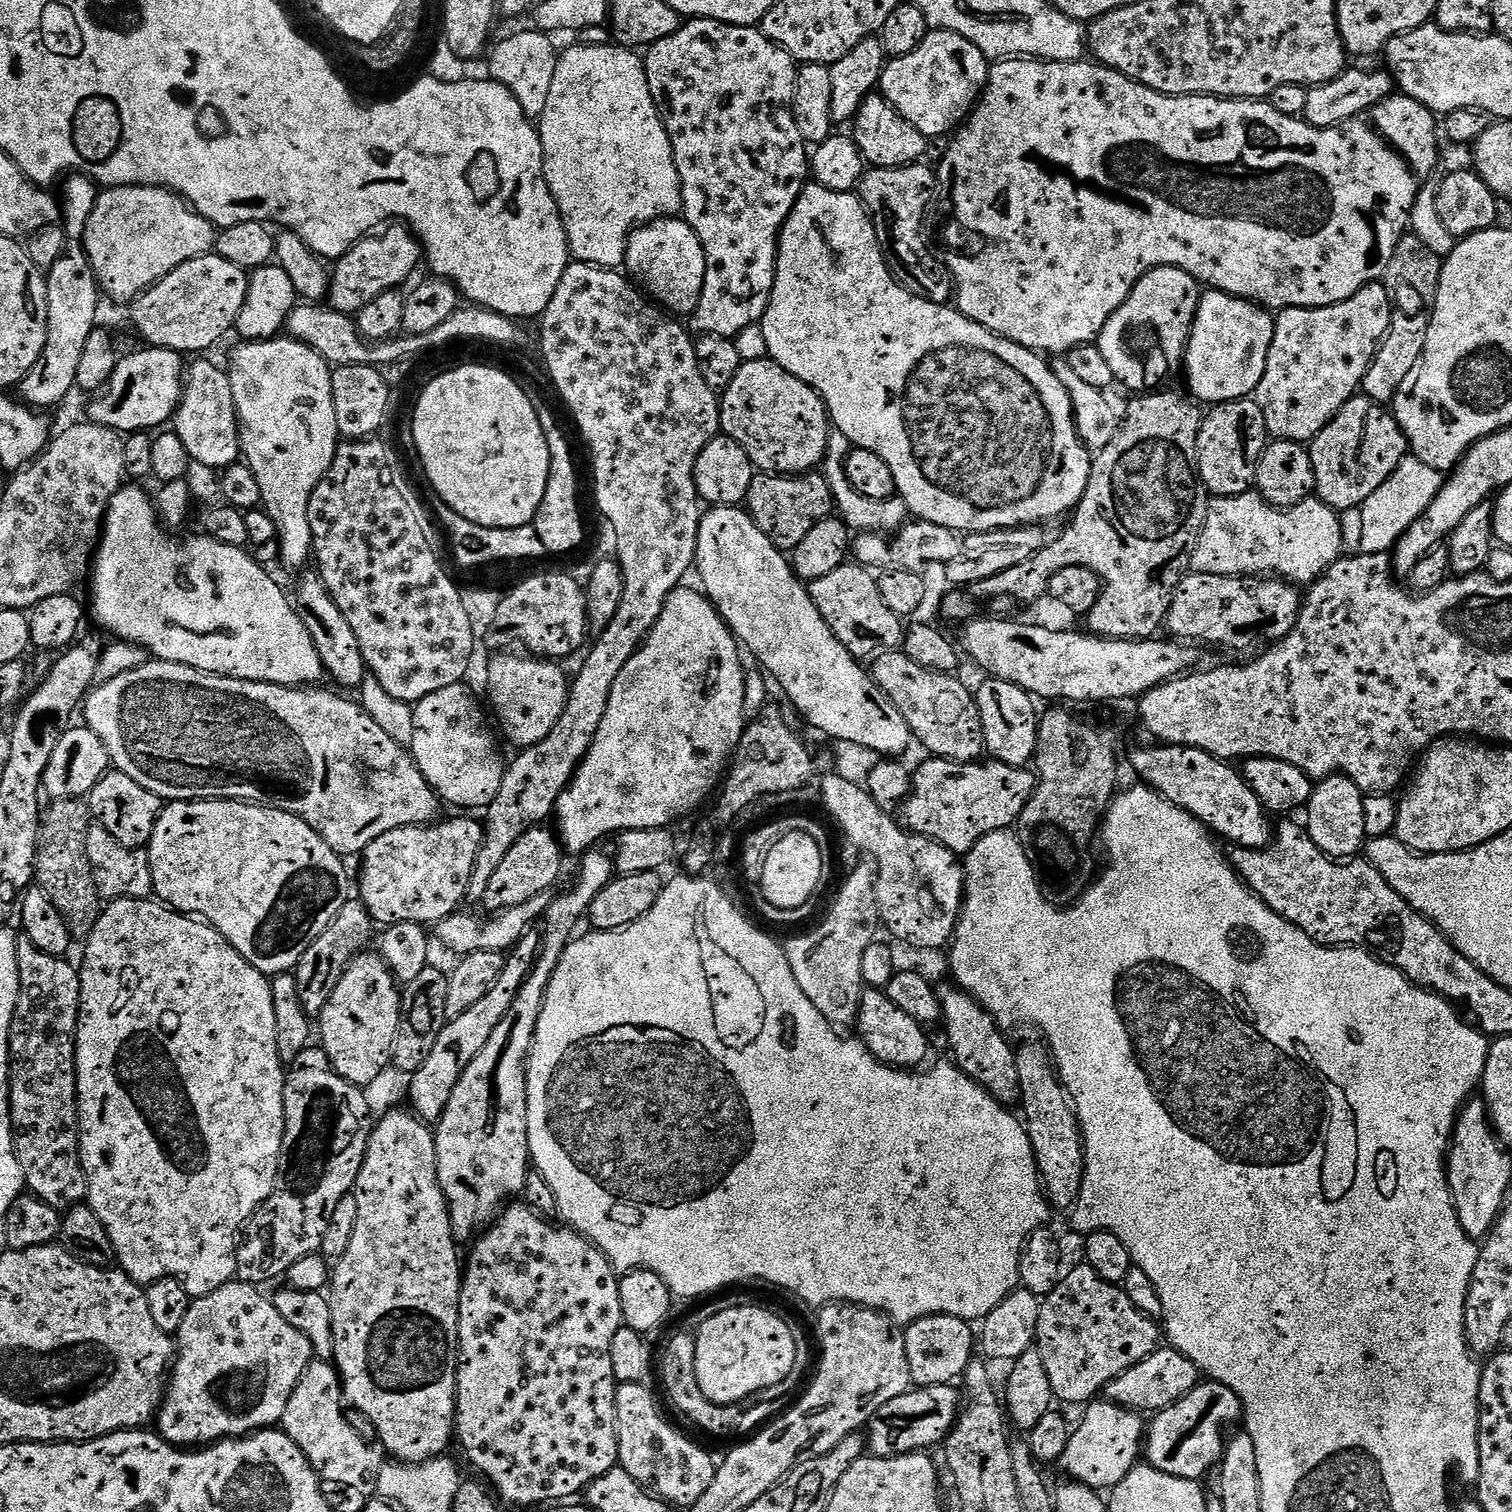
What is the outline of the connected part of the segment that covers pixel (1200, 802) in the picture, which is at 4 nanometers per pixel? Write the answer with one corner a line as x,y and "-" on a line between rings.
1152,747
1156,748
1140,748
1132,756
1132,768
1144,779
1141,781
1147,787
1153,788
1162,798
1174,802
1174,806
1186,810
1221,841
1229,840
1229,845
1266,848
1272,843
1273,817
1262,806
1258,794
1254,794
1252,785
1237,769
1236,772
1232,769
1235,767
1229,761
1220,760
1197,748

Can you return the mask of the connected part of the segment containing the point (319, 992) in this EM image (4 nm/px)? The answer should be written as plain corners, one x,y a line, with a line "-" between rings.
349,898
342,910
338,910
334,922
330,922
330,926
313,942
310,950
302,954
294,975
298,982
298,998
307,1016
319,1017
326,1002
330,1002
330,996
334,994
334,988
348,969
352,957
359,956
371,945
368,943
372,940
372,928
374,929
373,918
363,902
359,898

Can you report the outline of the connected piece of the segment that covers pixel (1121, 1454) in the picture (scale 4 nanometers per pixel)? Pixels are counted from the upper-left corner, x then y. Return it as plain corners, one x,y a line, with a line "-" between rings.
1092,1402
1083,1409
1084,1421
1072,1433
1066,1446
1066,1454
1058,1462
1069,1481
1084,1484
1097,1490
1115,1489
1126,1474
1142,1460
1142,1449
1146,1444
1146,1420
1141,1413
1123,1408
1111,1402

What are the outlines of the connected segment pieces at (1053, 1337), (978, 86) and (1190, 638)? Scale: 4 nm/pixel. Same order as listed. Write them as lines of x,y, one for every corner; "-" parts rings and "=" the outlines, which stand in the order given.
1080,1262
1077,1268
1069,1267
1057,1288
1040,1301
1034,1348
1042,1358
1042,1366
1046,1366
1046,1374
1050,1374
1052,1395
1057,1401
1065,1400
1068,1404
1079,1406
1095,1401
1099,1397
1096,1395
1099,1392
1101,1395
1111,1380
1130,1370
1130,1366
1138,1366
1142,1358
1154,1354
1161,1344
1161,1325
1142,1314
1142,1310
1130,1302
1121,1285
1106,1282
1086,1262
=
932,30
918,50
885,63
878,92
924,136
948,136
972,115
988,85
989,67
982,50
962,34
=
1189,571
1176,588
1166,628
1181,642
1213,644
1216,648
1248,648
1251,644
1279,642
1296,625
1302,592
1283,578
1219,576

